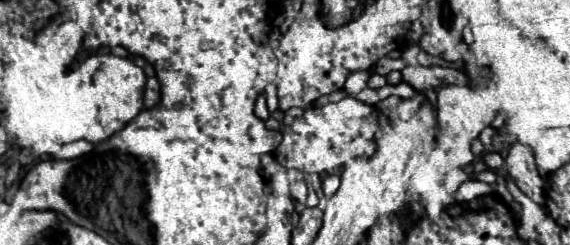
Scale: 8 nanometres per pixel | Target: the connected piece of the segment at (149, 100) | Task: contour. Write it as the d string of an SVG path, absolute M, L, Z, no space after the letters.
M148 78L146 82L146 94L144 94L144 108L152 110L158 106L160 102L160 82L156 78Z

